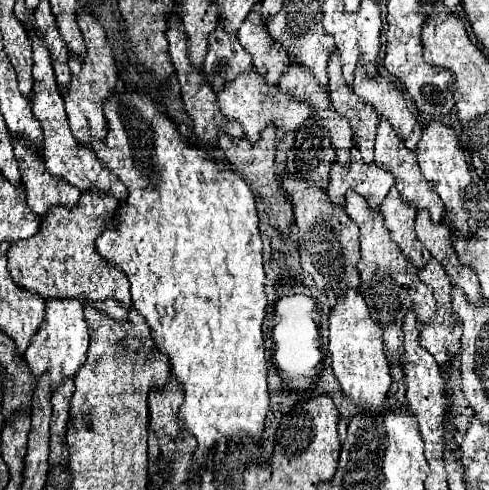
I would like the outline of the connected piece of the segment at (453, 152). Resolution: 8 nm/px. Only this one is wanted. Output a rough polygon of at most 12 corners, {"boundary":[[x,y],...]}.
{"boundary":[[429,122],[417,142],[423,176],[453,234],[469,236],[469,164],[455,130]]}

